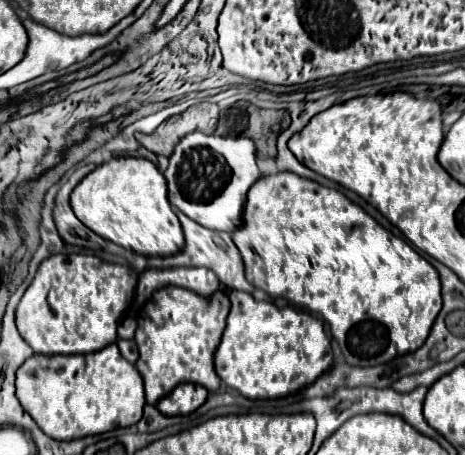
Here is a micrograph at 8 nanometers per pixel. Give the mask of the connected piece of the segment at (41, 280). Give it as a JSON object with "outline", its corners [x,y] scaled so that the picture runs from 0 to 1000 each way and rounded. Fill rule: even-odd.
{"outline":[[[114,558],[97,567],[97,576],[88,576],[71,620],[62,624],[37,673],[37,725],[54,743],[54,752],[84,778],[183,778],[217,769],[230,756],[247,752],[252,703],[282,664],[290,624],[295,598],[273,585],[226,576],[200,558]]]}

